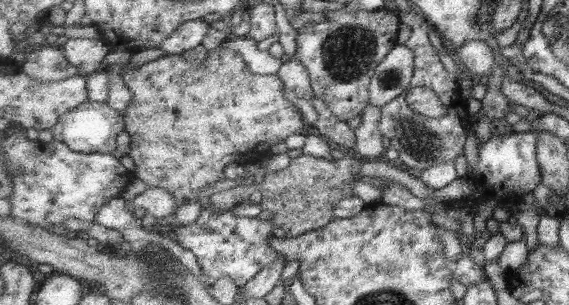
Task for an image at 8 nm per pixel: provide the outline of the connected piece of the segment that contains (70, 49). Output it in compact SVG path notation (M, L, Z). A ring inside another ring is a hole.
M68 39L61 45L67 60L79 68L81 75L97 72L113 49L102 39Z

